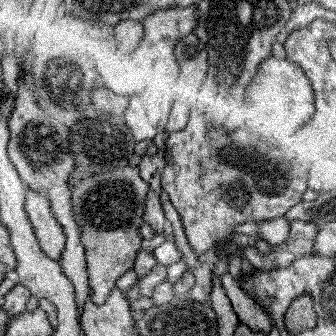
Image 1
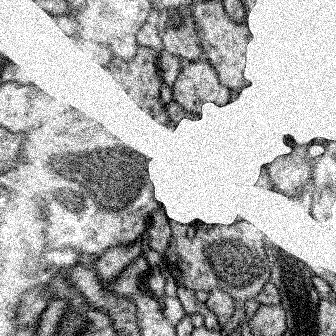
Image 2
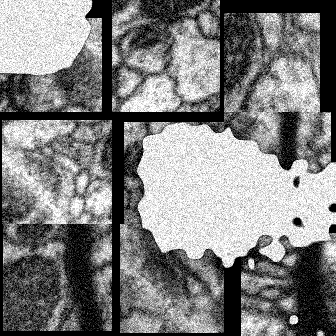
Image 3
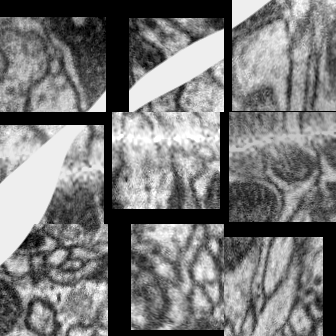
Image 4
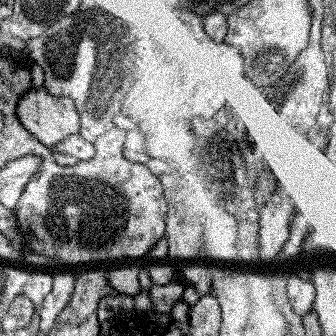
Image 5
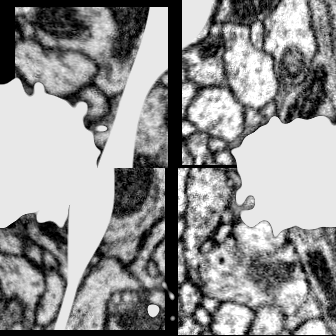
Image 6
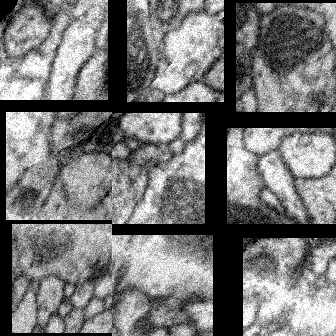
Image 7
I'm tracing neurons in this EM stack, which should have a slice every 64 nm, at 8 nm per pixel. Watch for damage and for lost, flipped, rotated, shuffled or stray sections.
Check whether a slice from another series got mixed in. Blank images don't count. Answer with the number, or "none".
none

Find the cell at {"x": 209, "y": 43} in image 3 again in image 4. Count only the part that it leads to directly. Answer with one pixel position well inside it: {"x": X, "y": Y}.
{"x": 207, "y": 106}

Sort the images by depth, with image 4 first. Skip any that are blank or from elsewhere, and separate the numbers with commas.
4, 1, 5, 6, 7, 2, 3

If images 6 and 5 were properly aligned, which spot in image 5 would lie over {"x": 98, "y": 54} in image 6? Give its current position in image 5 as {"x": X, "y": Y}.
{"x": 79, "y": 96}

